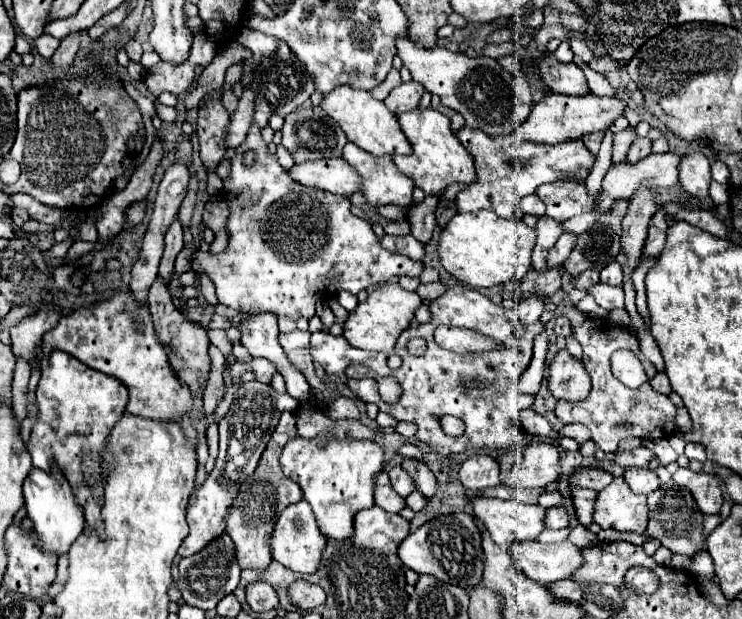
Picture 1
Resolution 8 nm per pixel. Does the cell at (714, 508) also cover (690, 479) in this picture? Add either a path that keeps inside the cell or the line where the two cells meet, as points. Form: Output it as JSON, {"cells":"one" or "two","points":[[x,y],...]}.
{"cells":"one","points":[[709,505]]}

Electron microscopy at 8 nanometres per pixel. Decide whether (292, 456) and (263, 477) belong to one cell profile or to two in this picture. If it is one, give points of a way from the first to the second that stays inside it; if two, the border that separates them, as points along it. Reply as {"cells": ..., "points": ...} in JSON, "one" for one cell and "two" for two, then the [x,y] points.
{"cells":"two","points":[[297,435],[286,444],[279,461],[284,474],[290,480],[299,484],[303,492],[303,499]]}

